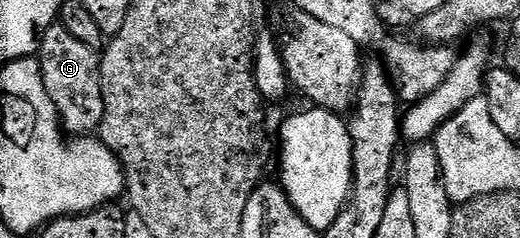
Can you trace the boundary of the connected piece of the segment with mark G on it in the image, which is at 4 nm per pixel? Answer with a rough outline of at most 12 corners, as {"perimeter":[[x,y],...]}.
{"perimeter":[[40,35],[40,78],[68,135],[102,123],[97,50]]}

